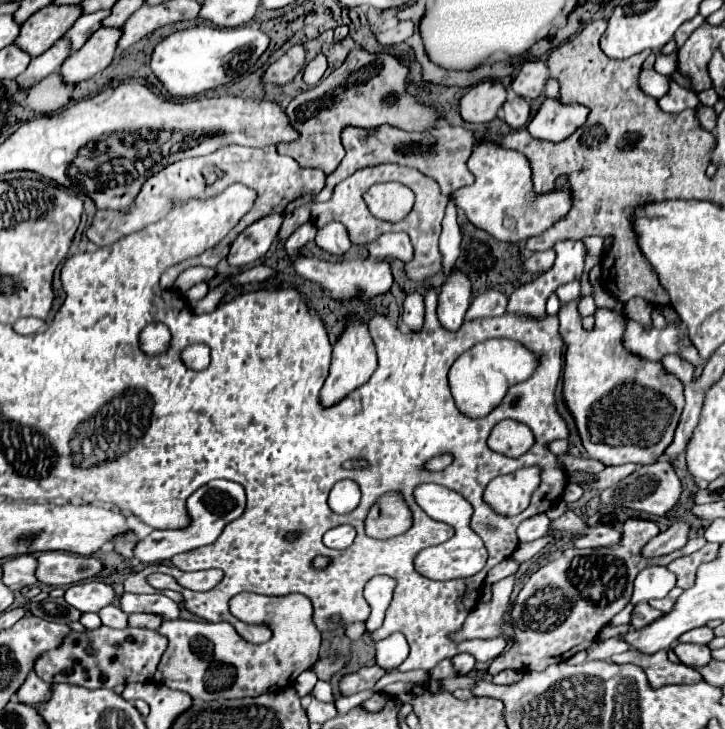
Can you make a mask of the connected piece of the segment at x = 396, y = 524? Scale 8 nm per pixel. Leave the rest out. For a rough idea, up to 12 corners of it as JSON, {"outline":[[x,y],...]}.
{"outline":[[399,492],[369,510],[365,532],[377,540],[411,528],[411,510]]}

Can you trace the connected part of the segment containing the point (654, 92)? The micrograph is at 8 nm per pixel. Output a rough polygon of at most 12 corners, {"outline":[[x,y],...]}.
{"outline":[[641,70],[639,88],[659,100],[669,88],[669,78],[655,70]]}

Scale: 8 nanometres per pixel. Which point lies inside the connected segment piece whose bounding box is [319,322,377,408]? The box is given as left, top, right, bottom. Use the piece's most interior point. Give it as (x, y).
(354, 361)

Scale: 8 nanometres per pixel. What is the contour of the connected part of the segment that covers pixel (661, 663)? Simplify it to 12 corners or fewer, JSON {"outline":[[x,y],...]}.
{"outline":[[667,650],[615,654],[615,664],[643,668],[653,688],[691,682],[693,672],[673,664]]}

